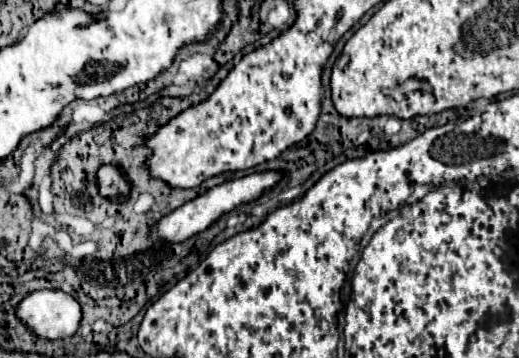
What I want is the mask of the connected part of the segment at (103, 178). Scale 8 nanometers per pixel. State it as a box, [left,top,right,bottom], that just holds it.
[97,166,129,200]

